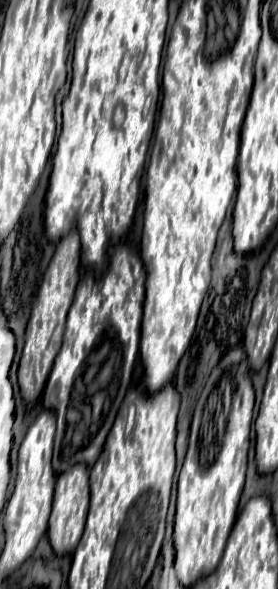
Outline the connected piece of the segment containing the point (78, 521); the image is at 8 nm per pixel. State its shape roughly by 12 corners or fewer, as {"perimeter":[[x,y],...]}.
{"perimeter":[[88,467],[56,481],[48,541],[74,553],[90,505]]}

